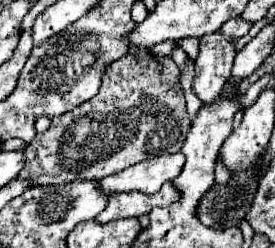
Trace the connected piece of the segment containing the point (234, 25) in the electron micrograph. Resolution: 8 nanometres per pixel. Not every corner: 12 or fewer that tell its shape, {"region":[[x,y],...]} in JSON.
{"region":[[241,17],[227,21],[219,33],[223,37],[243,37],[251,23]]}

